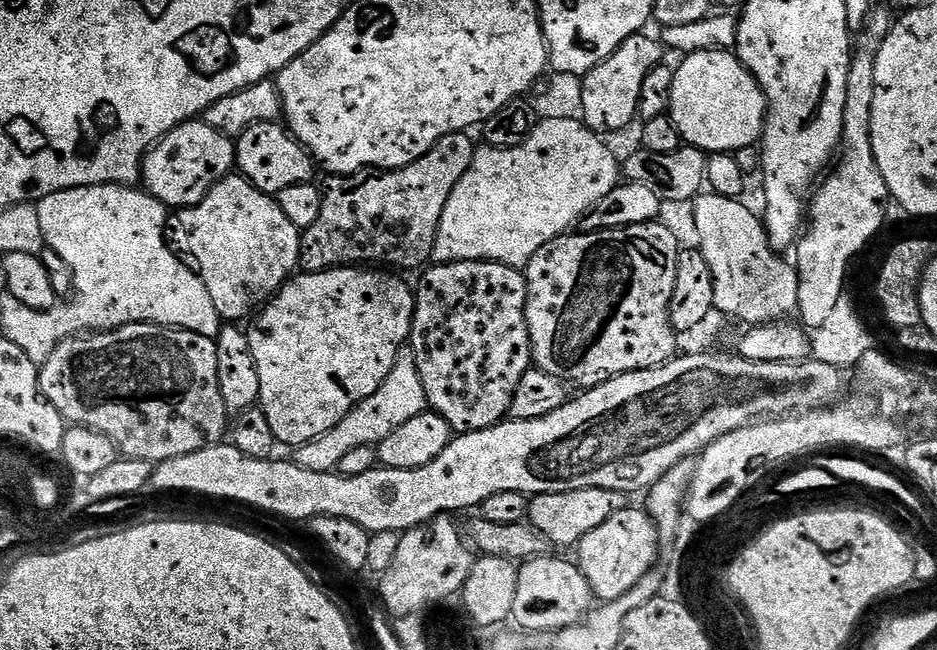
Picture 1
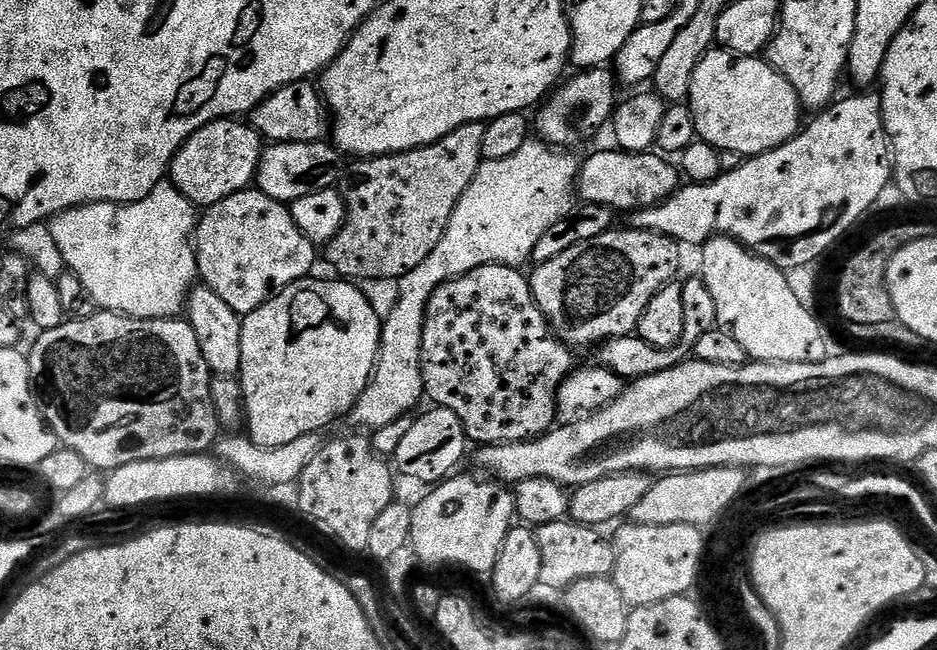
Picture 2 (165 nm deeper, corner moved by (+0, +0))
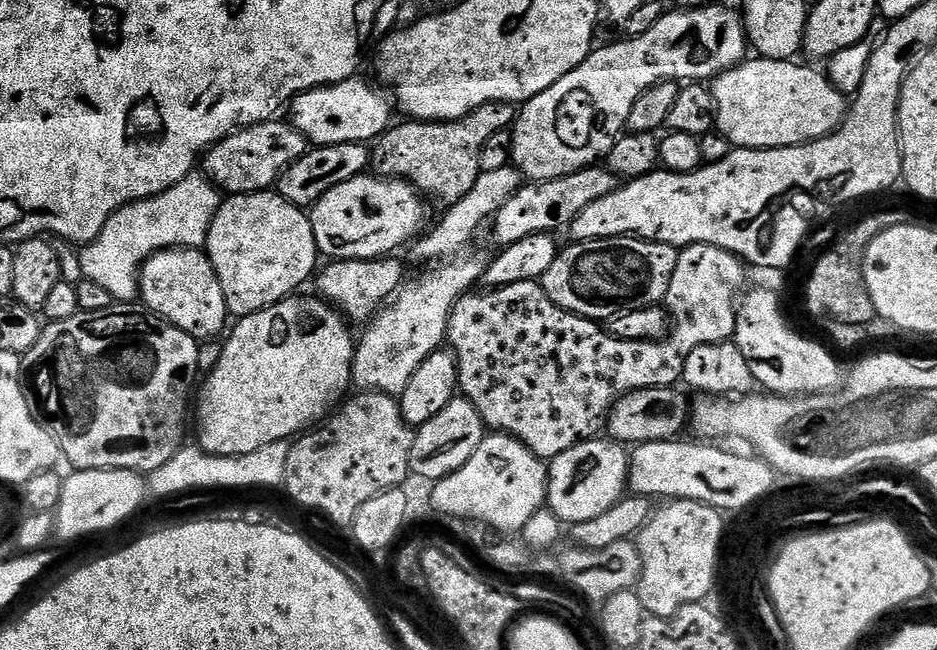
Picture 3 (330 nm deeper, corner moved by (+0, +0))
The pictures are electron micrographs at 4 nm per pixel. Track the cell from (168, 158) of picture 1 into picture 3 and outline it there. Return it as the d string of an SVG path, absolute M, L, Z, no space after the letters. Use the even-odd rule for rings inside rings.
M273 118L231 132L212 145L202 157L202 171L224 194L241 196L251 192L267 192L279 181L282 173L308 151L309 140L291 122L284 121L283 124L280 118Z

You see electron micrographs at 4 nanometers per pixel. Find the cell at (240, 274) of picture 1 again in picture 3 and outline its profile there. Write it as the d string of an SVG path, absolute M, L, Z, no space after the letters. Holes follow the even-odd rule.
M276 190L251 192L241 196L229 195L221 199L218 214L208 231L206 251L218 274L218 282L222 282L222 294L226 294L226 306L229 317L232 318L261 312L299 293L303 289L300 287L308 279L308 283L313 279L318 268L311 215L301 205L291 204L282 198Z

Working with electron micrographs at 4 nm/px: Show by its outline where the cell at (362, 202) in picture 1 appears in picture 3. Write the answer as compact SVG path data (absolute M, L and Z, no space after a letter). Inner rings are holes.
M487 104L474 110L464 120L414 120L393 123L370 148L370 168L381 178L404 180L425 197L433 196L444 206L466 198L480 177L482 146L490 134L511 129L517 109L510 104Z

